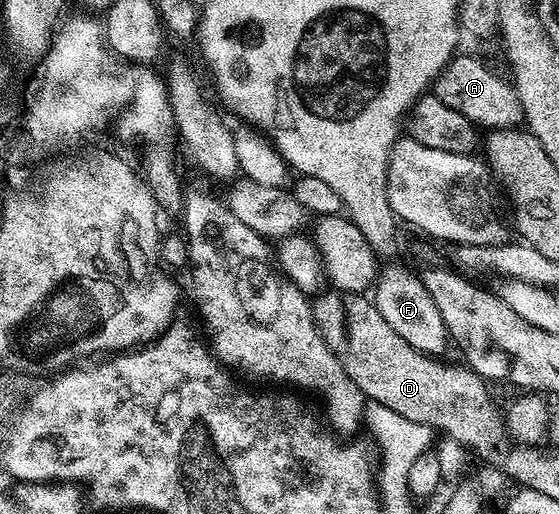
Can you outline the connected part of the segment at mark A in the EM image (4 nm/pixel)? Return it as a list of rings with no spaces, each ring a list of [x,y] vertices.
[[[457,54],[437,76],[436,83],[432,85],[430,92],[438,98],[438,102],[450,106],[450,110],[458,110],[458,114],[470,118],[470,122],[481,129],[519,129],[525,123],[522,102],[519,101],[513,81],[507,75],[505,76],[499,76],[486,61],[479,60],[476,56]]]

